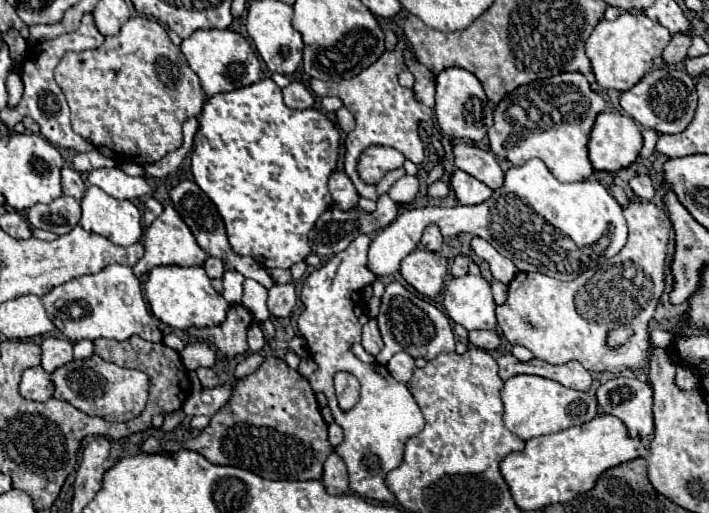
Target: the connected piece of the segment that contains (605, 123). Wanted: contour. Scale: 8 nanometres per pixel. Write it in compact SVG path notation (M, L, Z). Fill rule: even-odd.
M602 112L590 134L590 162L596 170L618 172L640 156L644 138L634 118L620 112Z

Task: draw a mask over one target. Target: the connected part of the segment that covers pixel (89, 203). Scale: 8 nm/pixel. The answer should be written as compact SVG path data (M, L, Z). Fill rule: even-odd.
M90 186L82 198L80 226L120 246L136 244L142 236L140 210L130 200L116 200L98 186Z

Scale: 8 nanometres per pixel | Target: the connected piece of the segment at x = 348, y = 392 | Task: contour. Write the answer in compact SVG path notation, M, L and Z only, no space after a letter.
M336 372L334 386L336 386L336 396L338 396L340 408L342 410L350 410L358 402L360 382L350 372Z

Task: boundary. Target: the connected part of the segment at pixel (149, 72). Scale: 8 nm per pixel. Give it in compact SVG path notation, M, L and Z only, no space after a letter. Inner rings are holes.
M142 16L130 18L120 34L106 36L104 44L96 50L68 52L56 66L54 76L58 86L66 94L74 132L90 140L104 156L116 160L118 164L154 164L160 162L168 152L180 148L182 122L190 116L198 116L206 98L200 88L198 76L188 66L180 48L168 38L164 26Z

